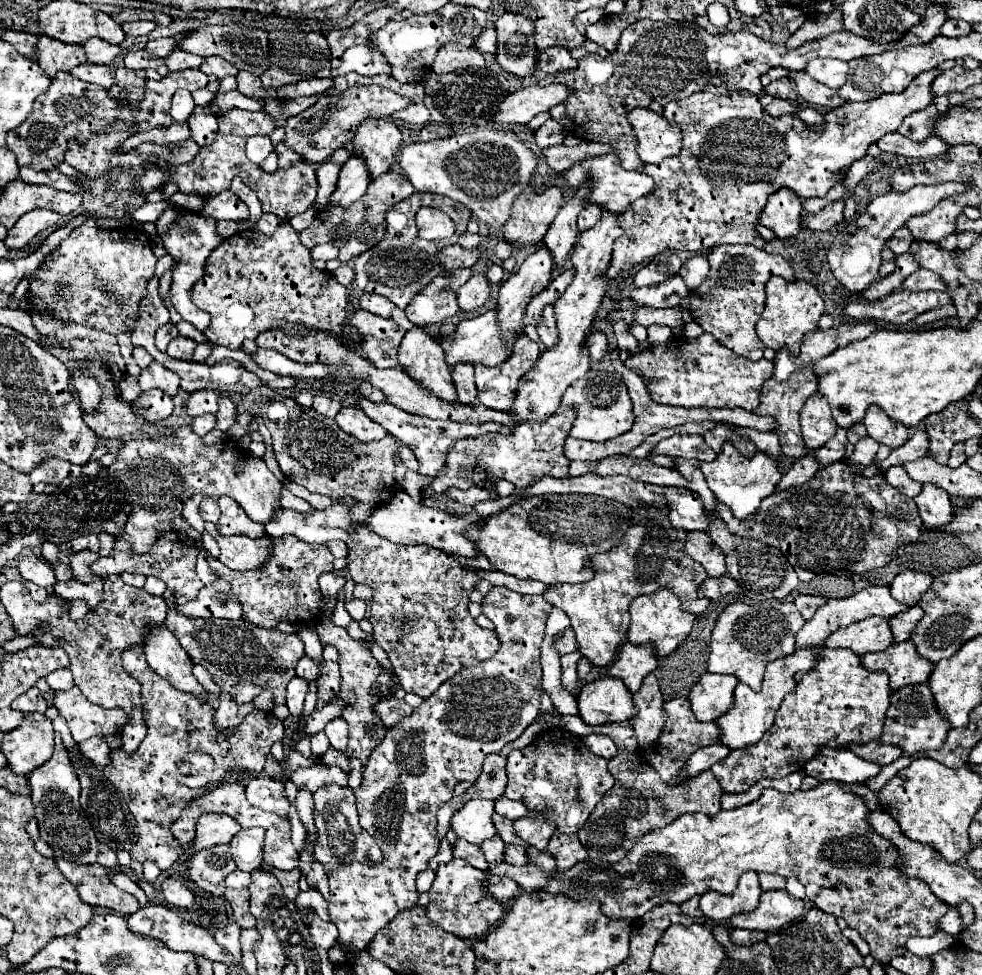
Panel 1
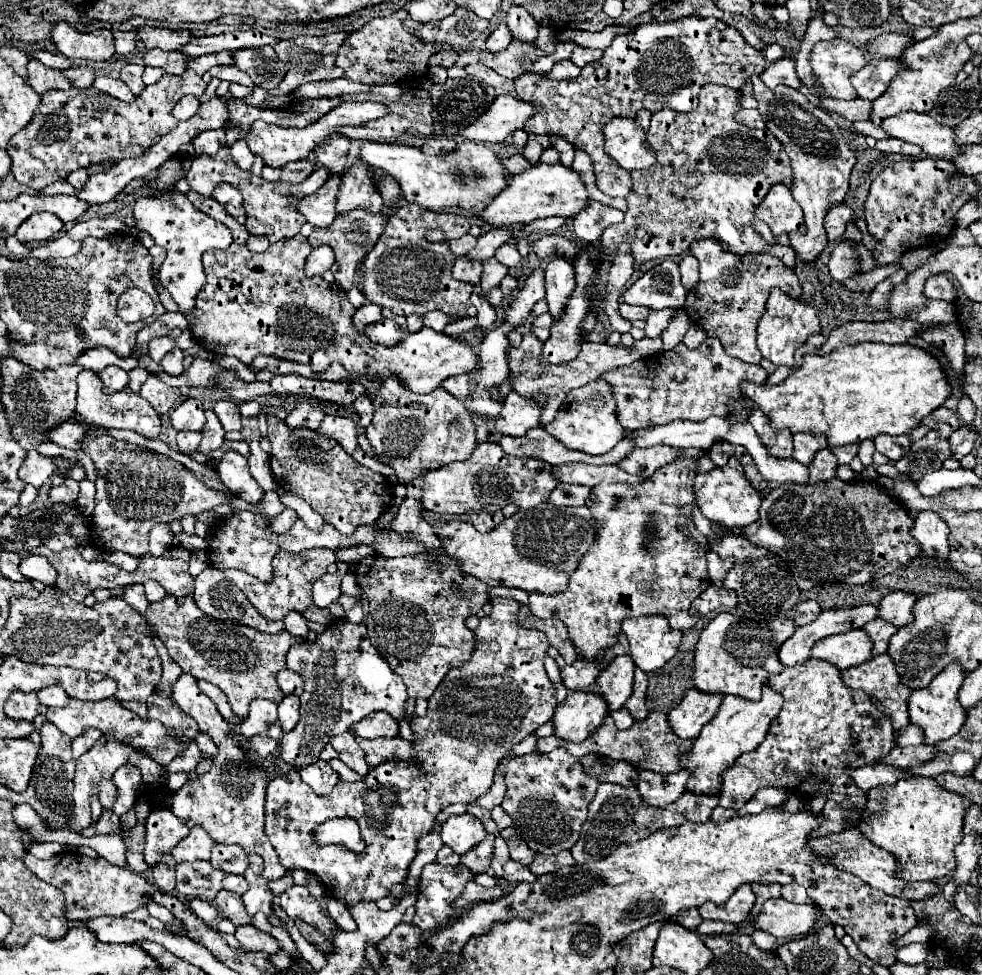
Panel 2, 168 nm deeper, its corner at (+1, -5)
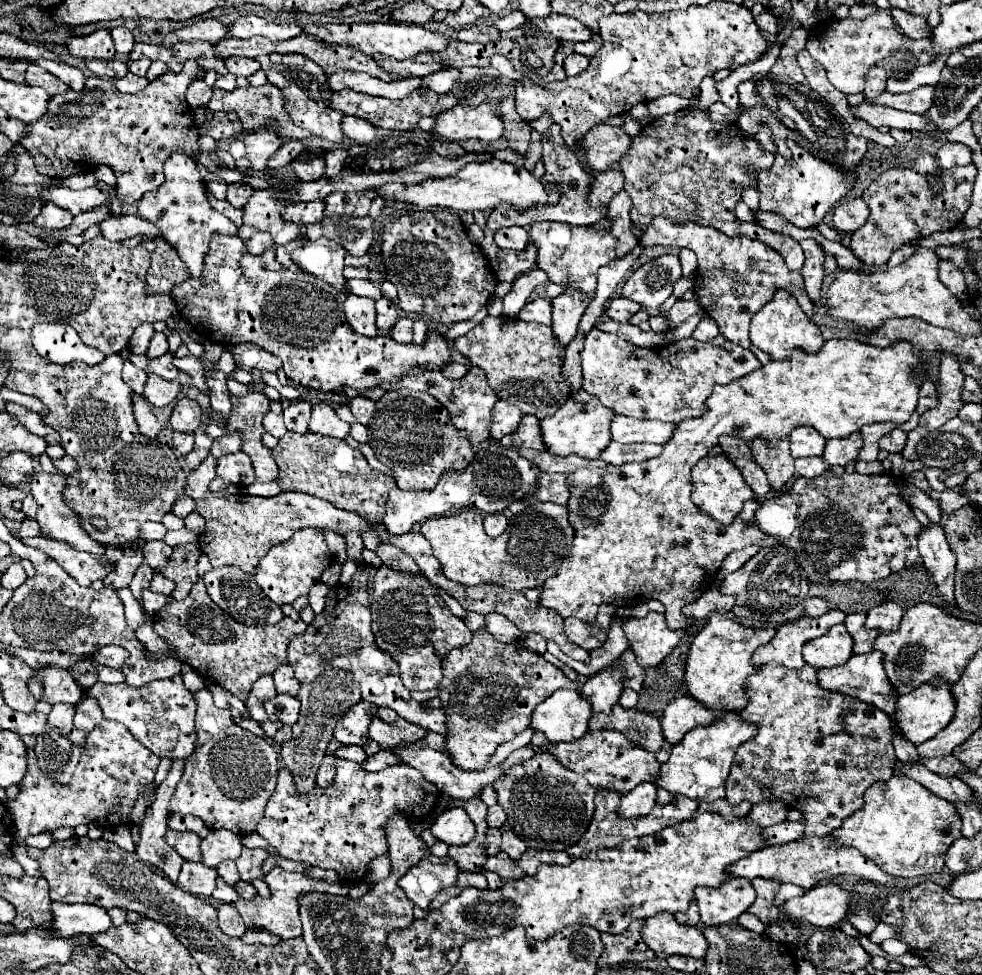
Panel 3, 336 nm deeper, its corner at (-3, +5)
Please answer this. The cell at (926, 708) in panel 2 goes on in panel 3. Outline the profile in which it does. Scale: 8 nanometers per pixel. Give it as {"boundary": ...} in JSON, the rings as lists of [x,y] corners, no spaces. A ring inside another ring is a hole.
{"boundary":[[[940,682],[936,688],[930,684],[922,684],[910,694],[904,694],[896,700],[896,714],[892,714],[892,720],[900,730],[900,734],[908,738],[908,742],[912,742],[914,746],[920,746],[922,742],[934,738],[942,728],[948,726],[948,722],[954,716],[954,710],[956,706],[954,706],[954,698],[950,694],[948,682]]]}

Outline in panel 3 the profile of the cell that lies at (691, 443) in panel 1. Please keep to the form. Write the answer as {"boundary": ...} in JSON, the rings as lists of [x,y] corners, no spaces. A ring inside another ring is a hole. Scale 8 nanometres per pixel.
{"boundary":[[[610,442],[604,454],[600,454],[600,460],[608,464],[626,464],[626,462],[644,462],[654,458],[662,452],[662,446],[658,444],[618,444]]]}

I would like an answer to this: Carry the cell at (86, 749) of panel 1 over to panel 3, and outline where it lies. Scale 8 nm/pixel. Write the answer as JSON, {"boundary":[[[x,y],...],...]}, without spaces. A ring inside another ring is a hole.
{"boundary":[[[84,694],[84,698],[78,702],[76,706],[76,716],[74,716],[74,724],[76,728],[84,730],[84,732],[90,732],[92,728],[96,728],[102,720],[102,710],[100,706],[96,706],[96,700],[94,698],[88,698]]]}

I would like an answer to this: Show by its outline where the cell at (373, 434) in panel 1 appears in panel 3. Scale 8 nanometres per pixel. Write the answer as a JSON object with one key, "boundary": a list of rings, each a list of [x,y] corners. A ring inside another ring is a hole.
{"boundary":[[[312,404],[312,416],[308,422],[308,428],[314,434],[332,436],[344,440],[350,434],[350,424],[342,422],[330,404]]]}

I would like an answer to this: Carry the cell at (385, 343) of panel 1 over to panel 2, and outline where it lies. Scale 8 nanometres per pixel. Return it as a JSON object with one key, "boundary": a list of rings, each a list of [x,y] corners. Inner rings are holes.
{"boundary":[[[382,318],[382,322],[368,324],[364,332],[372,342],[382,346],[396,346],[400,344],[400,340],[404,340],[404,330],[394,320],[386,320],[386,318]]]}

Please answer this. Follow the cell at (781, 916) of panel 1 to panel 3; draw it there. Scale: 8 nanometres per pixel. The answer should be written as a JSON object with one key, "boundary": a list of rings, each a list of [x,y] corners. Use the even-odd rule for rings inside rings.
{"boundary":[[[816,884],[798,898],[784,902],[786,916],[810,922],[816,928],[838,926],[852,906],[852,894],[838,884]]]}

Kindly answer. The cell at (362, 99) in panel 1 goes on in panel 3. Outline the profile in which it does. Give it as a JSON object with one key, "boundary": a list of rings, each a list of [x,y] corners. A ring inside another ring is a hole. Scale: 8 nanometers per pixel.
{"boundary":[[[258,128],[258,132],[250,132],[244,138],[246,158],[250,160],[252,170],[264,170],[270,156],[282,146],[278,134],[270,128]]]}

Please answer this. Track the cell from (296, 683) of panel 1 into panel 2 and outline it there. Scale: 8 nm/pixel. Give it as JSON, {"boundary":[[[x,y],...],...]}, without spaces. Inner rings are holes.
{"boundary":[[[284,696],[284,700],[278,706],[278,720],[282,722],[284,732],[290,732],[298,718],[300,718],[300,698],[298,696]]]}

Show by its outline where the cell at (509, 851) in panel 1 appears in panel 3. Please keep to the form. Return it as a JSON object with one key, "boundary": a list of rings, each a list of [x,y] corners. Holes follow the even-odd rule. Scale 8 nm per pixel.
{"boundary":[[[488,828],[486,830],[484,852],[488,852],[488,856],[494,856],[494,854],[500,852],[500,830],[498,828]]]}

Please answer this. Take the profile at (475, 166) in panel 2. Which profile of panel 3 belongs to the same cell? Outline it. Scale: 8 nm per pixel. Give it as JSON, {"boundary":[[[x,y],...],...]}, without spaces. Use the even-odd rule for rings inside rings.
{"boundary":[[[344,116],[342,130],[344,136],[348,136],[358,144],[370,144],[376,140],[376,128],[368,120],[360,120],[356,116]]]}

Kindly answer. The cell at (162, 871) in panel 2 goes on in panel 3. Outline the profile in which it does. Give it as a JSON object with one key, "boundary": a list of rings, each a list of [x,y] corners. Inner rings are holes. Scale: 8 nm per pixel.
{"boundary":[[[172,760],[172,766],[168,770],[168,776],[166,780],[158,786],[156,790],[156,800],[152,804],[152,808],[146,812],[146,818],[144,818],[144,824],[142,824],[142,834],[140,834],[140,842],[136,846],[136,856],[138,860],[142,862],[148,862],[152,866],[156,866],[158,870],[162,870],[166,874],[166,878],[170,878],[170,882],[176,882],[178,880],[178,874],[180,874],[180,866],[184,864],[184,860],[180,858],[180,854],[176,854],[176,850],[170,850],[170,846],[164,842],[164,832],[168,830],[168,824],[166,824],[166,818],[168,818],[168,802],[174,794],[174,788],[176,784],[180,782],[182,778],[182,772],[184,772],[184,760]]]}

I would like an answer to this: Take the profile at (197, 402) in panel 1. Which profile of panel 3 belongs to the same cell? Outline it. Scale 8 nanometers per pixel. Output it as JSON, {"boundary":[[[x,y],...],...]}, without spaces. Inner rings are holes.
{"boundary":[[[180,398],[172,412],[170,424],[176,432],[194,434],[196,428],[200,426],[200,420],[202,420],[202,408],[198,406],[198,402],[190,398]]]}

